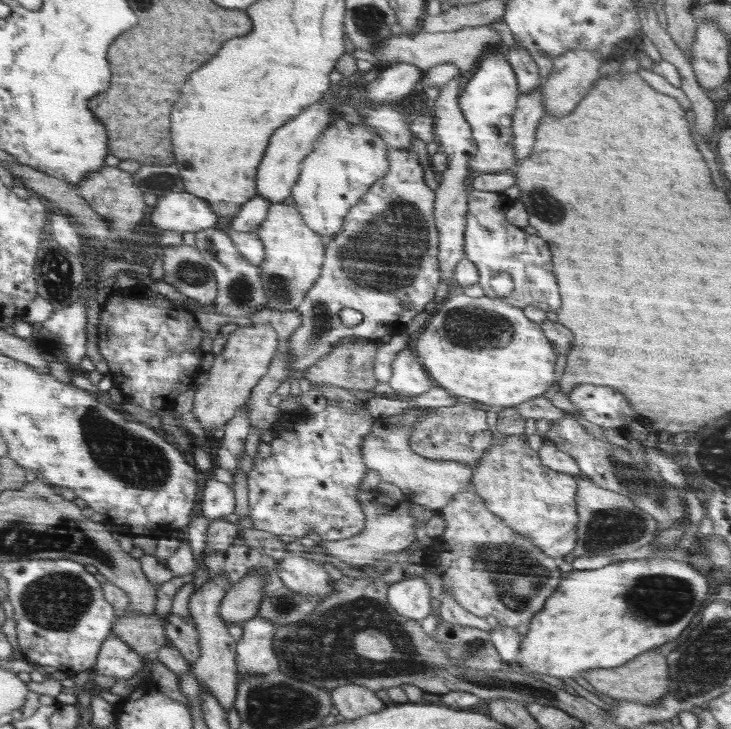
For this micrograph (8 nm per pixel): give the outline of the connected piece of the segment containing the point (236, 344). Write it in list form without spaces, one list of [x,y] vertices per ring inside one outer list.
[[[254,324],[239,327],[227,337],[226,346],[216,355],[213,367],[209,370],[209,380],[195,391],[192,416],[196,416],[200,428],[206,434],[212,428],[223,428],[234,417],[236,409],[250,398],[253,389],[268,371],[268,365],[277,350],[277,335],[268,324]]]

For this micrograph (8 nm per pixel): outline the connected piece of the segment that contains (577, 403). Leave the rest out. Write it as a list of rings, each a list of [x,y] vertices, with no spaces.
[[[582,384],[576,386],[567,397],[576,408],[577,417],[602,428],[628,430],[628,422],[641,421],[634,416],[636,412],[628,404],[626,396],[609,387]]]

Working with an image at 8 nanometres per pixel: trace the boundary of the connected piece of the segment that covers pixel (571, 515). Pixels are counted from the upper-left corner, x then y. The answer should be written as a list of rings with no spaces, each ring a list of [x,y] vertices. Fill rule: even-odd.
[[[505,435],[501,444],[492,440],[491,446],[476,463],[469,486],[486,502],[488,512],[502,518],[506,526],[530,540],[546,556],[561,561],[576,548],[576,477],[542,464],[524,435]]]

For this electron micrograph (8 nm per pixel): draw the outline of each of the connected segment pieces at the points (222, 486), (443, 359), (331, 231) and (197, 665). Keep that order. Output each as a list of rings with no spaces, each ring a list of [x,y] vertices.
[[[213,478],[206,479],[204,499],[202,500],[202,514],[210,520],[233,518],[235,510],[235,494],[233,487],[225,482],[218,482]]]
[[[451,293],[429,316],[426,325],[416,340],[417,359],[435,385],[445,389],[451,396],[465,396],[499,409],[543,396],[554,383],[558,356],[552,344],[545,338],[540,326],[526,318],[522,308],[510,306],[503,298]]]
[[[339,116],[330,121],[330,126],[318,136],[314,142],[314,152],[310,152],[300,166],[300,176],[298,182],[292,187],[292,198],[296,202],[296,210],[300,212],[304,224],[322,236],[325,242],[328,242],[342,230],[344,216],[361,198],[366,191],[380,180],[386,171],[388,171],[388,154],[386,154],[386,144],[382,137],[375,134],[374,131],[364,123],[356,125],[345,120],[344,116]]]
[[[212,578],[205,582],[194,593],[189,601],[189,611],[194,618],[194,626],[198,632],[198,646],[200,646],[200,657],[192,664],[192,672],[202,681],[208,691],[218,699],[220,705],[226,712],[235,707],[235,696],[237,694],[237,668],[236,668],[236,647],[237,641],[230,636],[227,625],[218,616],[218,605],[230,588],[226,578]]]

